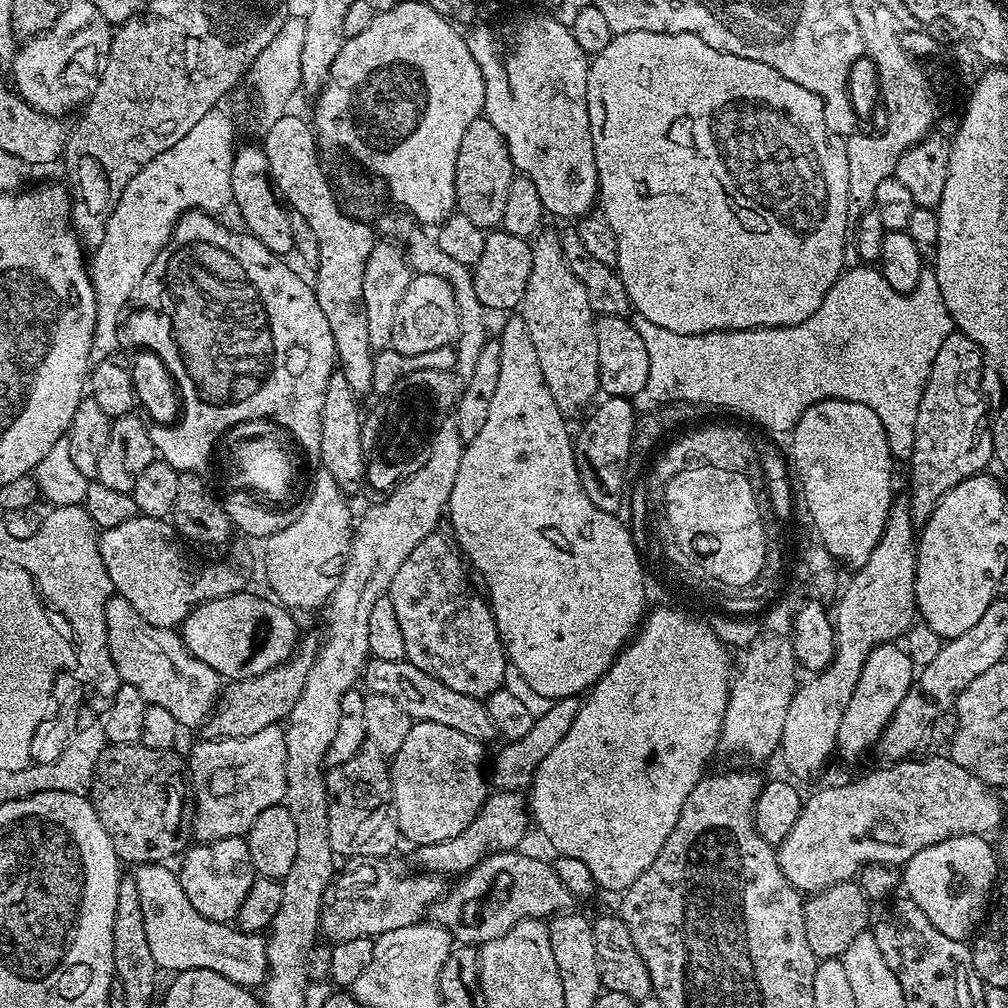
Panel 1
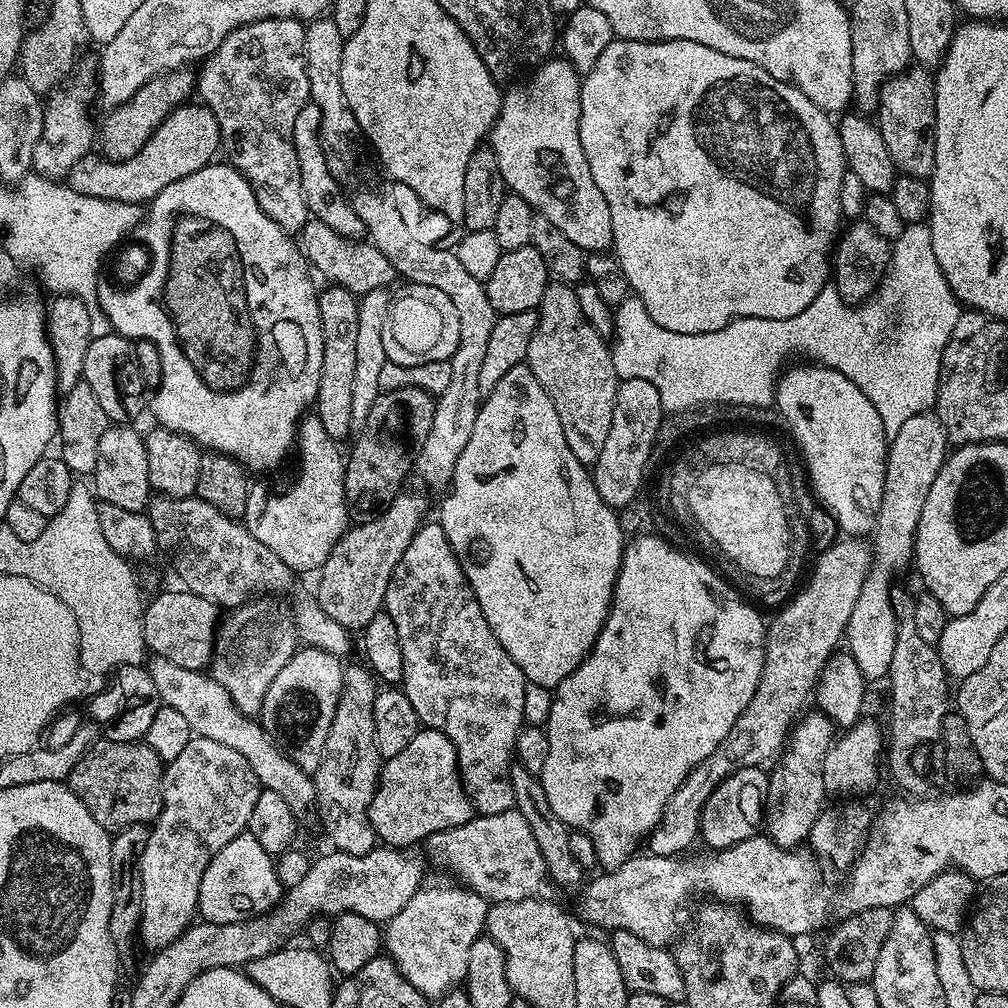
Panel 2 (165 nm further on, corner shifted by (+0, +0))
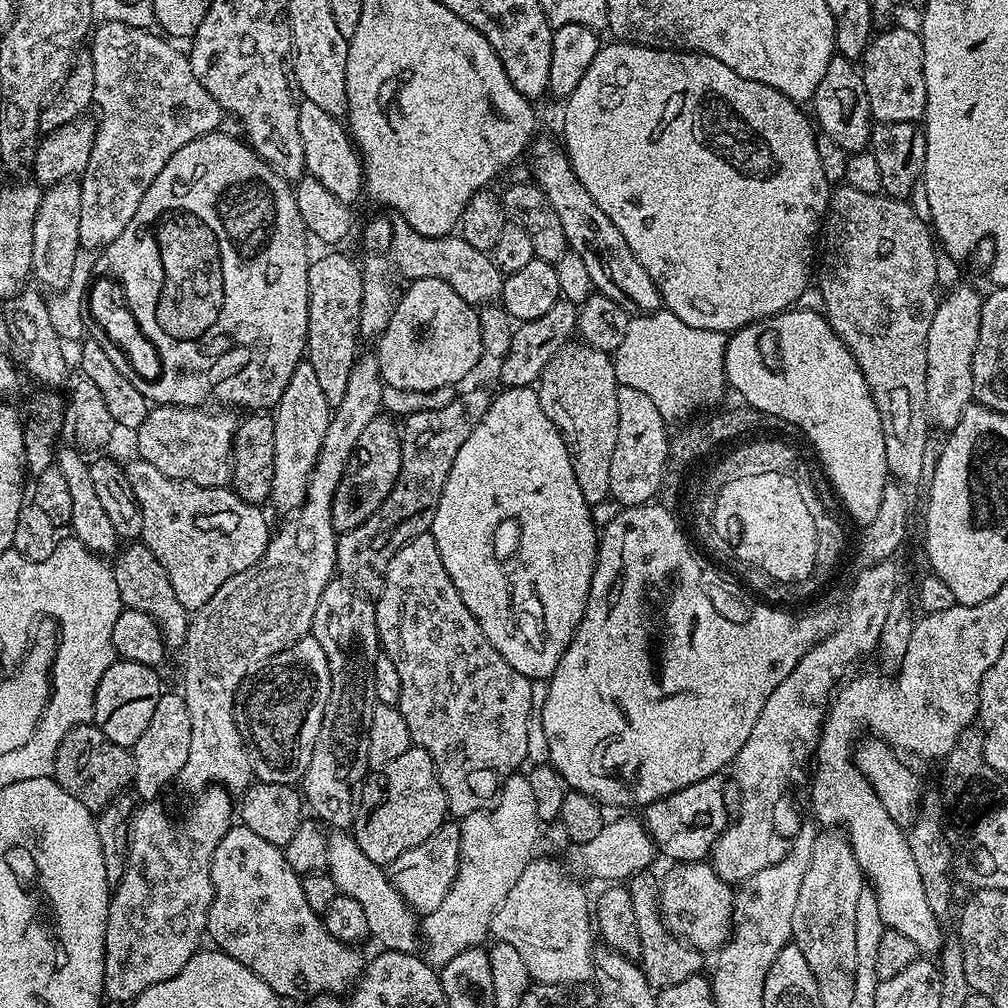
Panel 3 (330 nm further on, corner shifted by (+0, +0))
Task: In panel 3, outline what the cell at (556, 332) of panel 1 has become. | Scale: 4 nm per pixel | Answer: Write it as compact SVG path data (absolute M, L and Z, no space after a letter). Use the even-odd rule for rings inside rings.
M569 342L564 345L554 358L542 370L538 381L538 391L542 410L546 410L546 418L554 422L554 426L562 434L566 442L566 450L570 454L570 466L574 466L574 479L578 482L578 490L582 490L582 498L586 498L589 506L597 506L610 497L610 462L614 459L614 445L618 442L618 385L612 356L602 350L594 350L583 342Z

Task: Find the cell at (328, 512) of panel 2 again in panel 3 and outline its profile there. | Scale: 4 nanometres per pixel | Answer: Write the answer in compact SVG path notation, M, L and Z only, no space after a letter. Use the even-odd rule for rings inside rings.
M306 362L299 364L290 376L290 386L282 390L282 398L274 409L274 486L270 504L284 512L283 514L295 513L306 498L308 479L314 470L314 462L318 462L318 452L322 450L322 440L326 438L326 426L330 426L333 411L322 394L318 374L314 374L314 366Z

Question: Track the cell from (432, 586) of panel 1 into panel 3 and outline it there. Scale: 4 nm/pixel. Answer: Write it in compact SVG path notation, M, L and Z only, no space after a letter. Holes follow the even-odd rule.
M431 531L418 534L418 538L406 542L406 546L402 546L402 550L398 550L398 554L394 554L394 558L390 558L390 566L384 575L384 588L375 597L374 603L380 647L383 655L388 656L390 662L394 662L394 666L398 669L398 679L402 682L402 698L398 705L400 713L402 718L406 718L406 726L410 726L410 738L413 745L426 750L426 754L430 754L430 758L434 762L436 773L442 782L442 790L448 799L449 813L453 817L463 818L474 814L474 810L491 808L494 803L492 799L494 780L500 774L482 774L482 768L494 768L498 772L502 772L506 768L519 769L525 763L522 754L527 754L527 722L533 715L531 706L528 704L532 681L522 674L516 676L518 670L514 670L514 666L510 666L510 662L506 662L506 658L502 658L502 654L496 656L498 650L492 652L494 646L490 646L490 638L486 638L486 634L482 634L482 626L476 621L474 614L470 614L470 610L466 610L466 602L462 602L462 594L458 594L458 586L454 586L454 582L450 582L450 574L446 574L446 566L442 566L442 558L438 554L438 546L434 542Z

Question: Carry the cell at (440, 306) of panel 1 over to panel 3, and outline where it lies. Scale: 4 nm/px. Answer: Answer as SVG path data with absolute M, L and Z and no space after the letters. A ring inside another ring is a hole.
M438 278L414 280L407 287L405 292L403 289L399 293L390 322L384 335L379 337L380 349L374 352L380 364L380 376L385 385L398 386L398 390L438 390L442 386L460 386L485 355L477 309Z

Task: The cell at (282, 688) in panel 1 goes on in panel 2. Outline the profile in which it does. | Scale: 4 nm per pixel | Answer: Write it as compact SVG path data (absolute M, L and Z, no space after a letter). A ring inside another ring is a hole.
M401 490L389 502L388 507L370 522L349 527L348 531L336 541L334 550L330 550L330 558L326 558L324 567L319 569L320 581L314 589L316 600L322 606L322 610L328 612L330 618L334 618L334 622L342 622L342 626L350 630L363 630L366 622L370 622L374 614L382 611L388 583L394 574L394 566L398 566L402 554L406 554L406 546L410 546L410 538L414 538L422 521L427 517L424 516L428 512L427 498L420 492L408 491Z

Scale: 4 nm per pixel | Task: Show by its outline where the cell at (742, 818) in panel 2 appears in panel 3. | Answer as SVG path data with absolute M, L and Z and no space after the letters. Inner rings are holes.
M720 774L702 778L702 782L694 782L653 804L643 805L643 823L656 841L656 850L661 857L669 856L672 862L700 862L709 855L712 845L730 823L724 778Z

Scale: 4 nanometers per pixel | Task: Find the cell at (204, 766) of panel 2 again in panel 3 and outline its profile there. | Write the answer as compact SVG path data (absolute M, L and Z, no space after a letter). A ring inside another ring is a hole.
M209 786L203 789L197 796L200 797L177 820L164 813L164 808L160 805L160 802L148 802L137 811L130 821L132 838L128 842L128 865L122 874L122 878L114 886L114 891L111 893L108 901L106 938L104 939L104 996L107 999L125 1000L125 1002L135 1000L150 986L174 978L174 974L178 974L178 970L182 970L182 966L186 966L186 962L190 962L193 954L201 951L202 944L200 944L200 939L205 939L208 931L208 915L212 905L212 859L214 858L214 850L218 846L218 842L222 842L222 838L226 838L228 831L234 827L234 800L227 789L219 786Z

